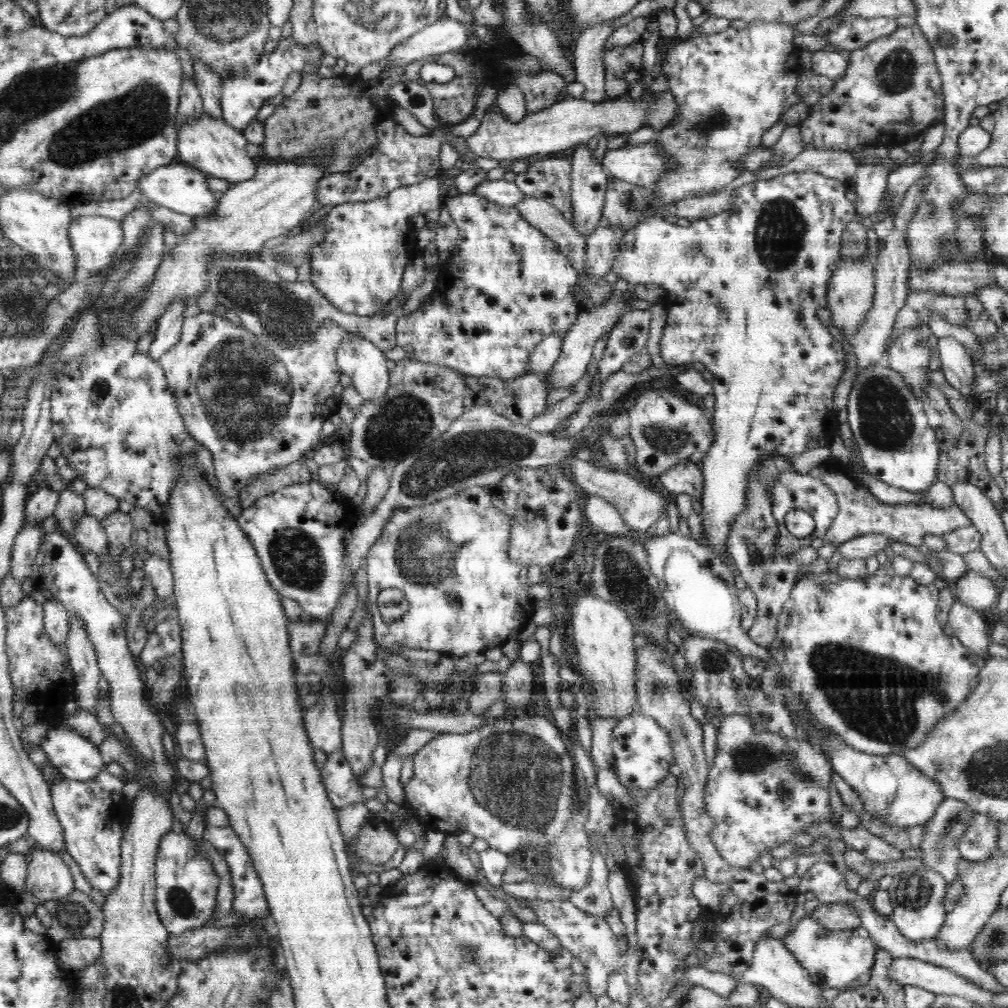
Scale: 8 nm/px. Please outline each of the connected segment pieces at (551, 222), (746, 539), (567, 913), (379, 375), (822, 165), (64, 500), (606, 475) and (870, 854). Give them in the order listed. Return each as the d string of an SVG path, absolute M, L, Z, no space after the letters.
M525 196L515 207L528 223L540 229L548 239L558 245L559 251L569 260L579 276L582 276L586 270L587 238L580 236L576 227L546 201Z
M830 447L815 448L801 454L778 456L765 455L761 457L753 467L748 476L748 490L746 490L746 508L744 512L738 515L734 520L734 525L728 536L726 545L727 551L732 556L738 572L747 582L747 586L752 589L757 598L757 617L754 624L747 630L752 641L763 647L768 647L776 640L778 632L778 616L784 613L783 606L789 601L789 596L795 586L797 576L800 574L802 564L811 564L812 560L796 560L789 562L788 558L777 555L776 544L780 537L777 520L772 514L772 503L770 497L766 494L765 488L757 481L758 472L762 464L768 458L787 458L798 473L807 474L812 468L828 462L832 457Z
M569 900L530 901L528 908L538 916L538 923L546 926L558 938L564 949L583 961L589 993L597 1000L606 999L608 978L614 972L623 972L625 956L620 953L619 938L605 920L579 910Z
M351 333L336 350L340 370L346 373L364 401L384 397L389 388L385 352L373 342Z
M808 148L797 154L788 164L776 166L776 168L770 167L758 173L752 173L745 169L736 180L732 180L726 186L725 190L733 191L750 182L761 179L768 180L794 171L812 171L851 185L851 181L857 173L857 166L857 156L854 153L842 150Z
M70 489L60 491L59 495L60 500L53 512L57 520L57 529L74 541L76 522L86 514L85 502L81 494L76 494Z
M577 457L570 462L570 472L572 472L572 480L582 491L601 496L606 502L612 504L620 513L622 520L634 531L646 533L655 521L664 516L669 499L658 491L650 490L633 474L608 471L602 465L586 462Z
M840 821L833 823L833 827L840 832L840 836L848 846L866 855L872 862L893 861L904 859L902 850L888 844L884 839L870 833L862 822L855 828L846 828Z

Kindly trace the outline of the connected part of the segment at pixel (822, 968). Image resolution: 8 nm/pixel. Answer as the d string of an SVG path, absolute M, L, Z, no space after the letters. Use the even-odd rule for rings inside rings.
M812 914L805 916L783 938L789 952L798 959L809 973L816 985L822 988L846 988L864 973L870 974L875 963L876 944L864 927L857 929L828 931L822 928Z

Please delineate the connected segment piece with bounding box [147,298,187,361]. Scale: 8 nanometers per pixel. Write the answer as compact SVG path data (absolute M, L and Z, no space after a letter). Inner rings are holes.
M178 298L174 304L166 308L166 312L157 320L155 336L149 351L147 352L154 360L159 358L179 341L184 317L184 301L187 298Z

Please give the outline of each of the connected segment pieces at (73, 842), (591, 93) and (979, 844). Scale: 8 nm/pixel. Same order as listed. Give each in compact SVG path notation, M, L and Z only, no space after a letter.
M48 762L40 771L44 780L49 784L53 809L64 829L65 850L74 858L92 889L102 892L102 895L107 898L117 888L121 880L121 844L129 807L129 802L122 795L124 782L119 777L112 775L108 770L102 770L92 780L70 780L51 762Z
M608 19L589 27L580 34L574 50L576 81L584 84L582 99L602 103L608 100L605 95L604 56L606 40L614 34L615 19Z
M972 812L972 820L964 836L958 838L960 855L970 862L984 862L992 856L999 842L999 821L991 816Z

